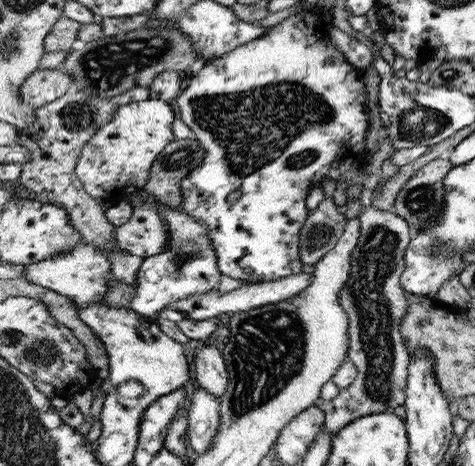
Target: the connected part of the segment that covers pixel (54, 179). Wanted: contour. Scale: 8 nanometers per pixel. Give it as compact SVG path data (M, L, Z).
M144 84L122 96L104 99L90 96L79 89L76 93L64 95L56 102L37 109L36 122L27 130L21 131L19 143L26 145L32 153L31 161L25 164L21 176L26 193L30 196L35 193L44 194L52 203L68 211L83 238L99 249L104 249L111 256L115 276L122 282L135 286L139 284L139 274L147 259L122 250L114 241L117 226L108 218L102 201L96 200L97 198L88 192L77 169L86 145L107 125L109 119L116 116L121 106L150 100L151 96L151 87Z

